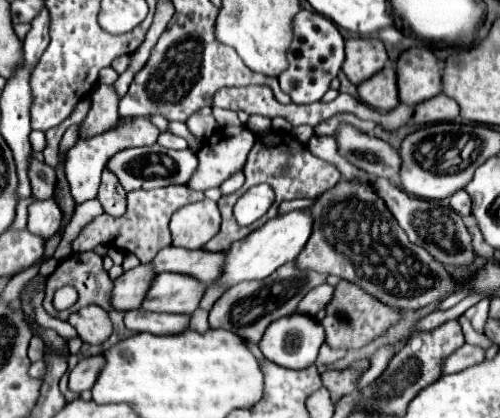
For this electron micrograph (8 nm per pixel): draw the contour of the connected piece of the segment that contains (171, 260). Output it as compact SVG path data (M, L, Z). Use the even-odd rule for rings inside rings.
M165 247L153 259L153 267L157 273L173 271L193 275L199 281L211 285L219 279L219 271L223 271L223 253L211 251L189 251L181 247Z

